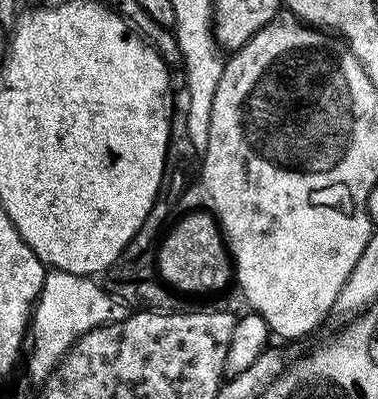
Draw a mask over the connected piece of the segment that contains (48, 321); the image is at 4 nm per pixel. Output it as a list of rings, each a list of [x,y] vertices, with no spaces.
[[[51,270],[43,282],[43,291],[35,303],[30,333],[39,337],[39,350],[52,354],[58,360],[70,350],[82,334],[105,322],[120,322],[125,317],[122,305],[118,306],[101,287],[96,279],[82,274],[70,274],[64,270]]]

